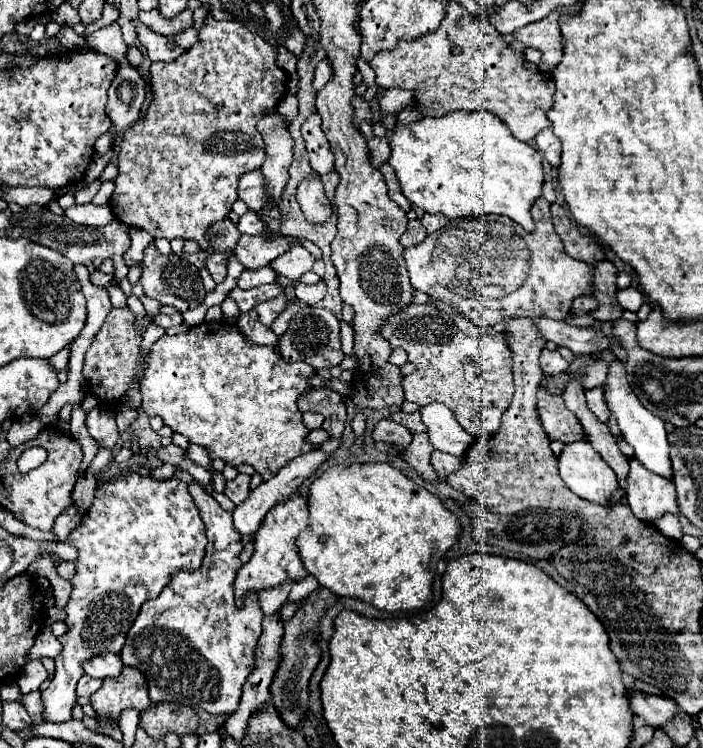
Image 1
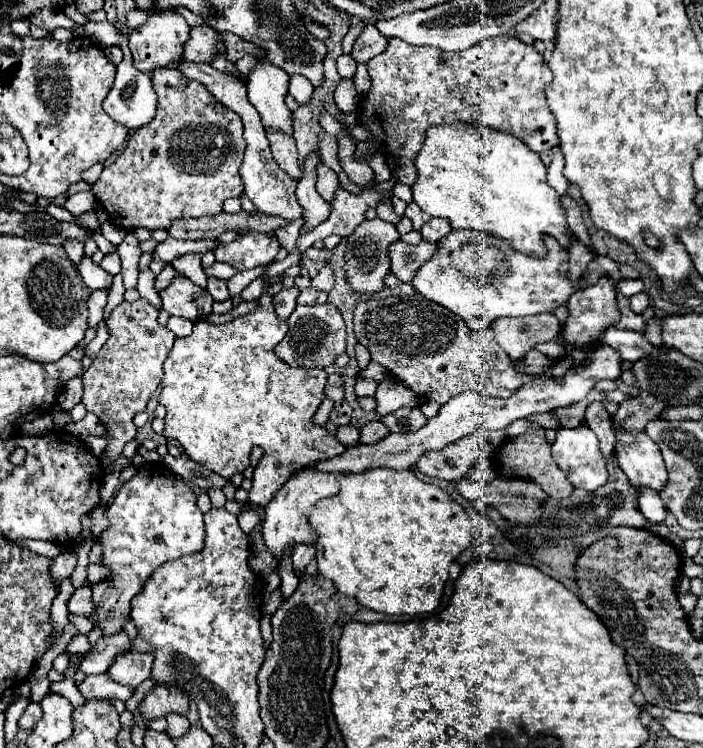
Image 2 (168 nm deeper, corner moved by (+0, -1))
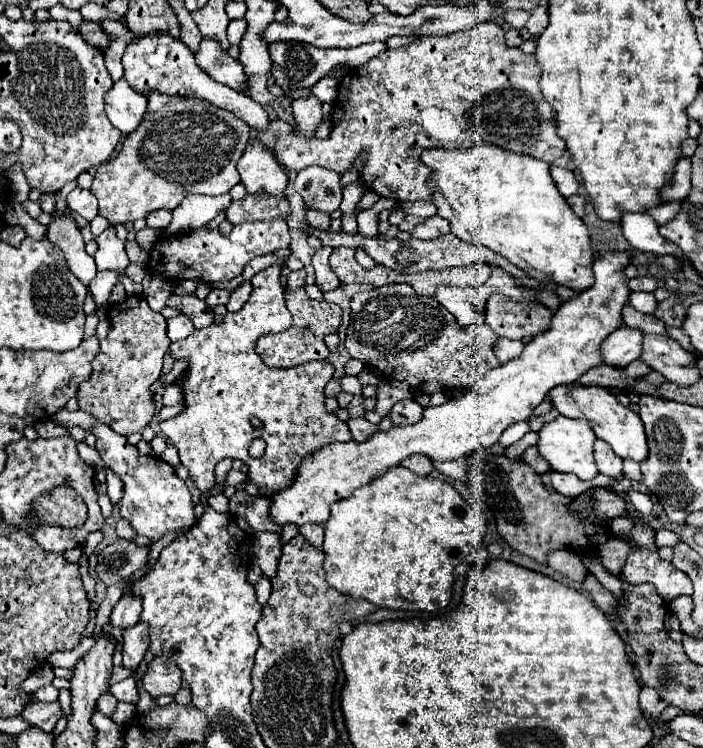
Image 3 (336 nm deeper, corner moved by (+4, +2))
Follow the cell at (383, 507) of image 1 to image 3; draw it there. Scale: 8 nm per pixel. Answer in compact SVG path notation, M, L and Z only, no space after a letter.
M394 466L390 468L386 474L382 474L380 478L376 478L374 482L354 490L354 494L350 498L344 498L344 500L338 500L330 506L332 514L330 514L330 520L326 522L326 536L324 536L324 546L322 550L326 552L326 560L324 560L324 572L326 572L326 580L332 588L340 590L342 594L346 596L352 596L352 598L364 598L376 606L382 606L382 608L392 608L392 610L426 610L426 612L436 612L436 610L444 610L450 600L452 600L452 584L454 584L454 568L458 564L467 563L469 569L471 564L466 560L466 556L470 554L472 548L476 548L484 534L486 534L486 520L482 518L482 514L474 508L470 508L462 496L458 494L458 490L450 484L450 482L442 482L442 480L436 480L432 476L416 476L414 472L406 470L404 466Z

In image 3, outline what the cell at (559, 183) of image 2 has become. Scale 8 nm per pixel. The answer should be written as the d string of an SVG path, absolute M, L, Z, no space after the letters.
M554 166L554 168L552 168L552 178L554 178L556 188L560 190L560 194L562 194L564 198L578 194L580 184L578 184L574 172L570 172L570 170L566 170L566 168L558 168L558 166Z

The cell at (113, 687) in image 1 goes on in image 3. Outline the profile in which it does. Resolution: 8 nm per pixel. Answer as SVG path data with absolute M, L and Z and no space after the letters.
M138 622L124 630L124 646L122 646L122 666L128 670L136 670L140 660L144 658L144 652L148 650L148 626L146 622Z

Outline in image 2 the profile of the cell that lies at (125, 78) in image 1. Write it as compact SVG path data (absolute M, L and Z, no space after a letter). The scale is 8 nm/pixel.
M124 49L124 61L116 67L116 81L114 81L114 87L110 89L108 97L104 99L104 111L114 121L122 123L128 129L138 129L138 127L150 123L152 117L156 115L156 95L154 95L150 77L148 77L148 73L134 69L128 49Z

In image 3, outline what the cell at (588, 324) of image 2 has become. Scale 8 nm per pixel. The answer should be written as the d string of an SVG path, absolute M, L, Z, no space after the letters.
M606 252L604 256L600 256L592 270L594 270L594 286L580 292L574 300L564 302L546 332L536 334L526 346L520 358L510 360L494 370L488 370L484 374L484 378L478 380L478 384L474 388L470 388L466 394L462 394L460 398L448 400L442 406L428 406L424 408L424 416L420 422L410 424L410 426L392 426L390 430L382 432L374 432L368 440L364 442L334 442L328 444L320 450L316 450L314 454L308 454L300 468L298 468L298 476L294 478L292 486L276 492L272 496L272 506L270 506L270 518L284 526L284 524L296 524L302 526L306 522L318 522L324 524L330 518L330 504L338 502L342 498L348 498L356 488L372 482L374 478L378 478L382 472L386 472L388 468L398 466L404 458L408 458L410 454L424 454L430 460L456 460L462 458L466 454L470 454L472 450L480 448L480 446L492 446L498 442L500 434L504 432L504 428L508 428L514 422L526 420L530 418L532 410L546 398L546 394L558 386L558 384L566 384L566 382L576 382L582 374L586 374L590 368L602 364L600 354L598 354L598 346L614 332L618 330L624 322L622 322L622 308L624 304L628 304L630 300L630 288L628 288L628 276L624 274L624 268L632 262L632 252Z

